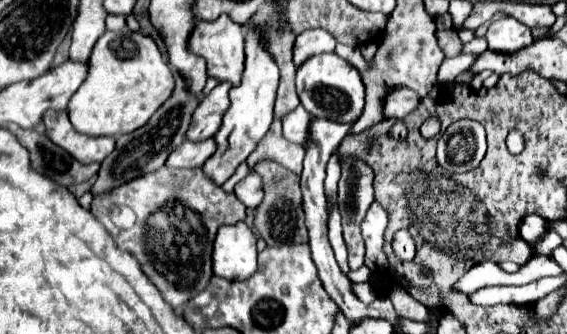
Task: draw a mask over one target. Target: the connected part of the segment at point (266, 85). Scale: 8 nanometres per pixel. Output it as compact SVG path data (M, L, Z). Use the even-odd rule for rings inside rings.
M257 32L245 34L245 72L243 72L241 84L229 92L231 106L227 108L223 122L213 136L217 150L203 164L203 172L217 186L221 186L225 180L229 180L235 174L237 166L247 160L247 156L255 150L255 146L259 144L259 140L265 136L265 132L269 130L273 122L273 102L275 102L279 72L277 72L277 64L265 52L265 48L261 48L259 42L261 42L261 36L257 36ZM229 136L231 136L231 146L229 146Z

